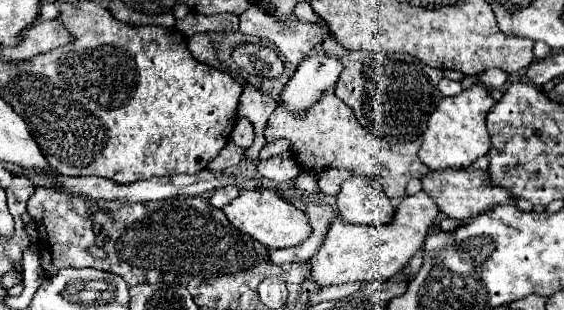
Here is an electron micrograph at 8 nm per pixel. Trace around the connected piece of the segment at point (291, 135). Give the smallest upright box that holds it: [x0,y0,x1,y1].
[264,92,428,200]

